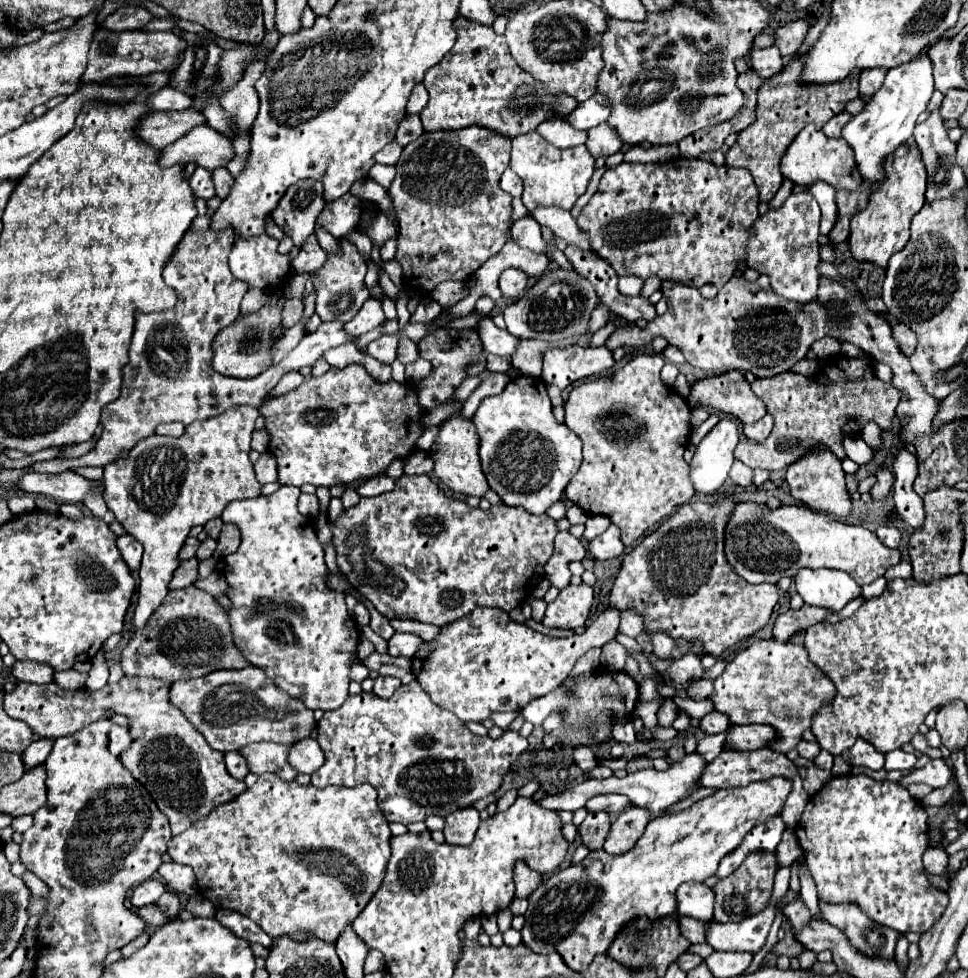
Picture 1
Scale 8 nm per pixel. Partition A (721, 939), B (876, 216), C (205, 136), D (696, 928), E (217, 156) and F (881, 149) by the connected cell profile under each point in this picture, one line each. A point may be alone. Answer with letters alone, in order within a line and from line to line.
A
B
C E
D
F

